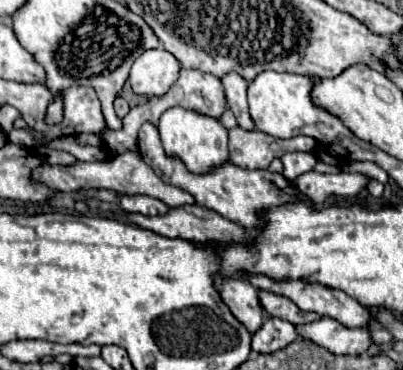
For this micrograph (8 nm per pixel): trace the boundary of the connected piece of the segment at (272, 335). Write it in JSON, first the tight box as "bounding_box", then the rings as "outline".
{"bounding_box":[251,317,297,353],"outline":[[[267,317],[259,331],[253,333],[251,349],[257,353],[275,353],[297,339],[295,325],[279,317]]]}

